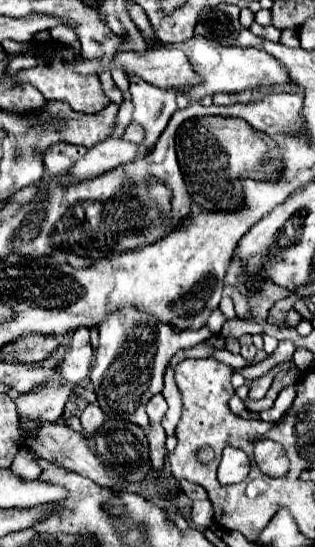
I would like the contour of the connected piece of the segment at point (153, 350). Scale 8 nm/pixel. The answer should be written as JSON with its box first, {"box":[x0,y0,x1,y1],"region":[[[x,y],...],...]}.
{"box":[91,309,213,429],"region":[[[115,309],[115,313],[107,313],[107,317],[99,323],[97,359],[91,369],[91,381],[101,409],[109,417],[123,417],[125,421],[149,429],[151,423],[147,421],[145,403],[161,391],[165,367],[171,357],[183,347],[207,341],[211,335],[213,333],[205,327],[175,333],[167,323],[159,323],[157,317],[151,317],[151,313],[143,313],[141,309]]]}

